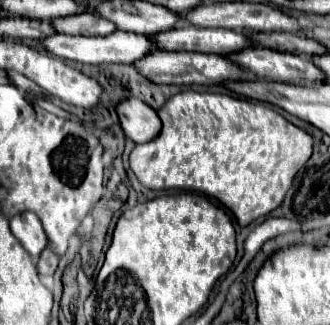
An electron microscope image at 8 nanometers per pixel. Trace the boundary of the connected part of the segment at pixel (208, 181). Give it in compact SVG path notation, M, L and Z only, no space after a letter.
M178 93L166 101L158 115L164 123L162 133L148 143L136 145L136 149L130 153L130 167L140 183L156 191L182 189L216 197L236 215L242 227L258 217L268 215L282 203L286 191L292 185L292 179L310 159L314 147L312 135L286 121L268 105L236 99L222 93Z

